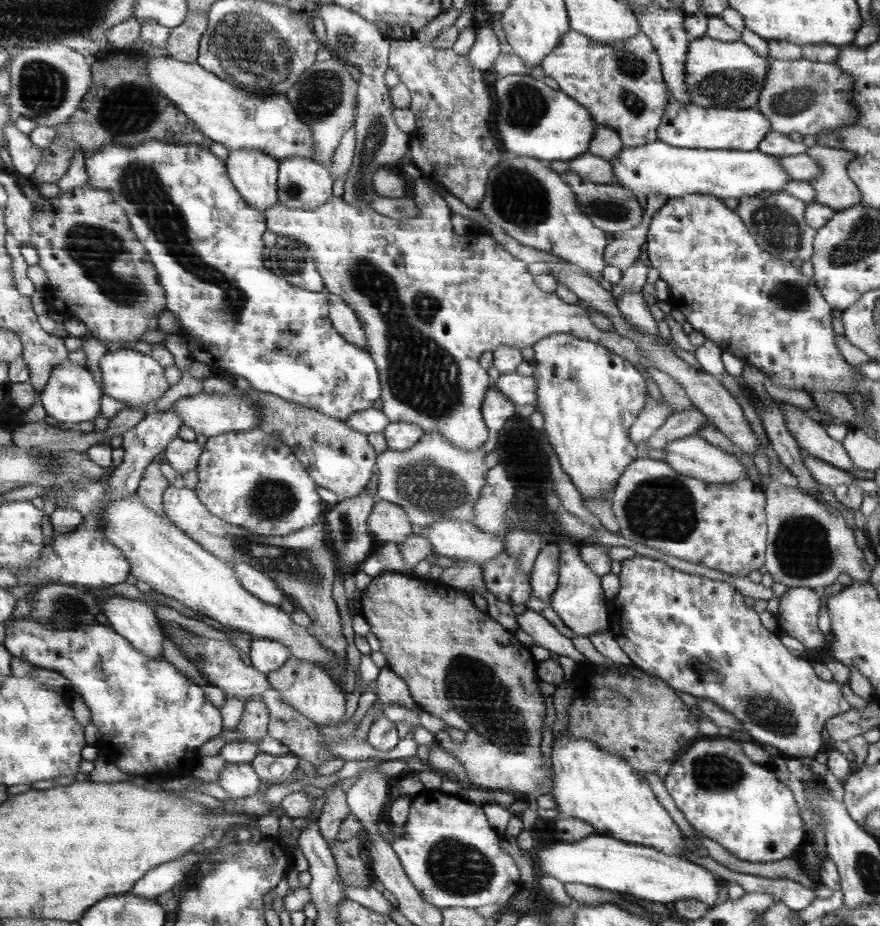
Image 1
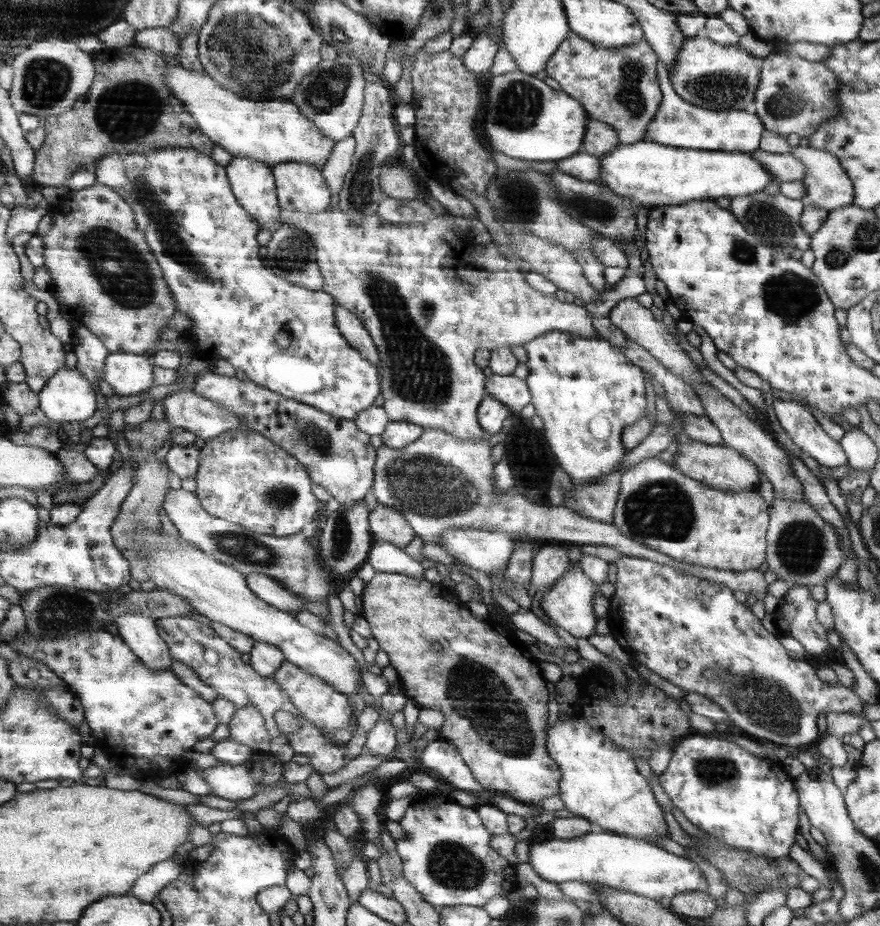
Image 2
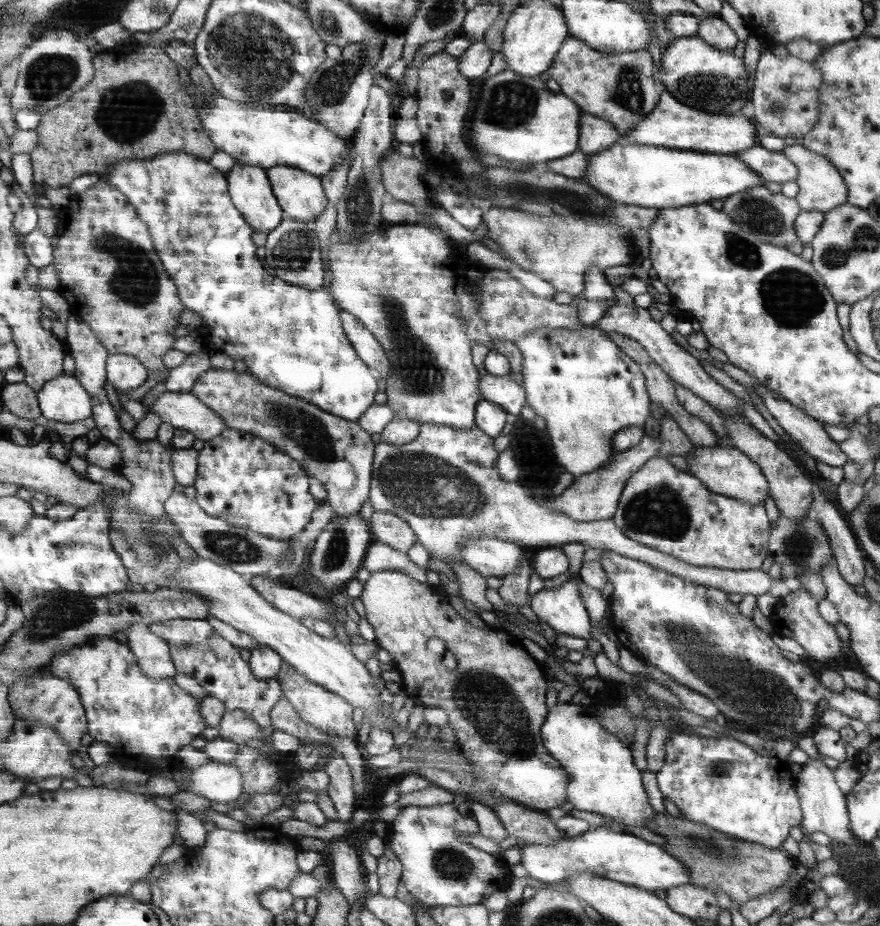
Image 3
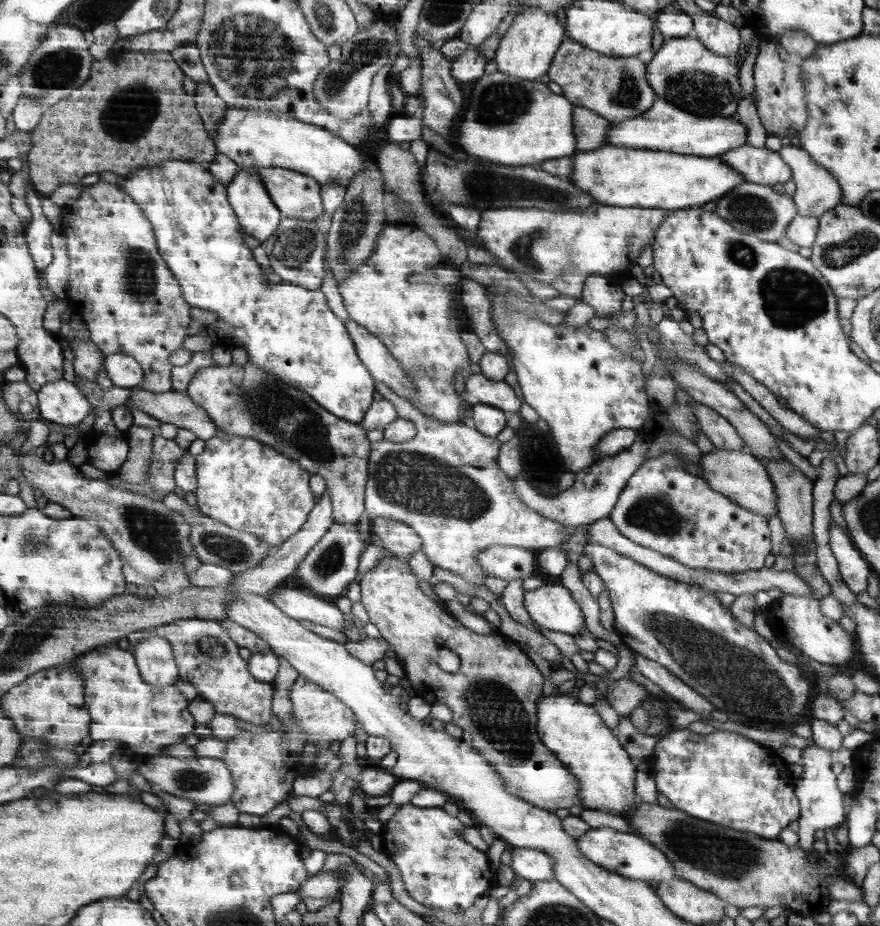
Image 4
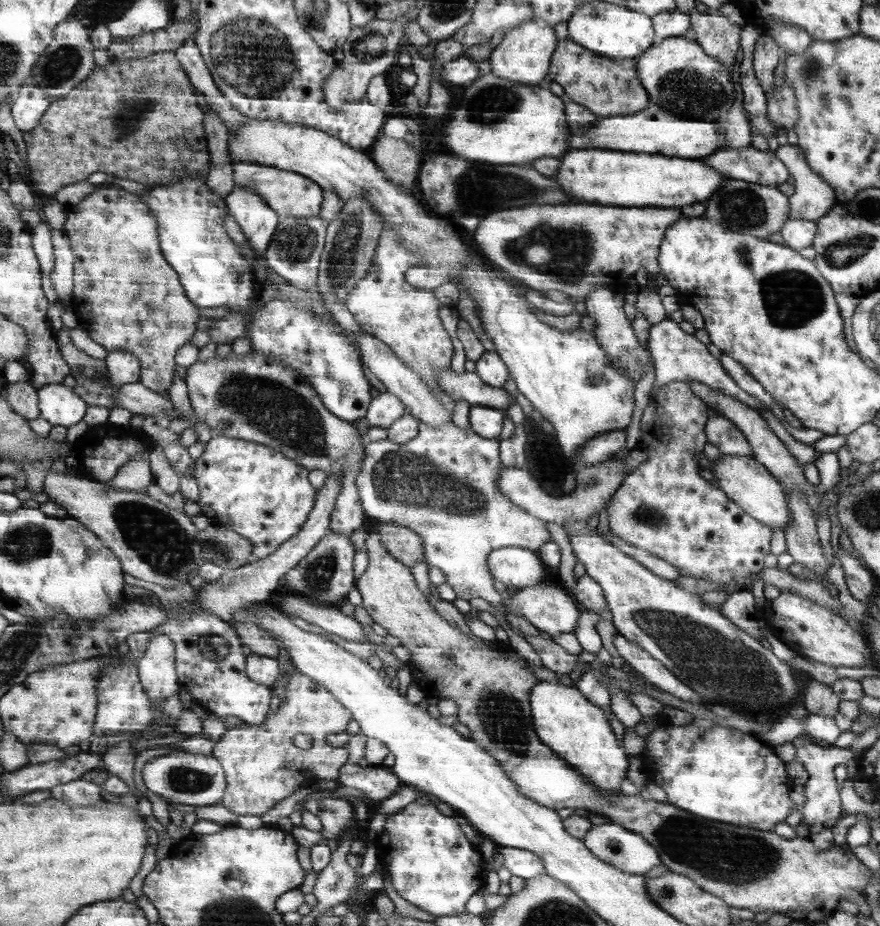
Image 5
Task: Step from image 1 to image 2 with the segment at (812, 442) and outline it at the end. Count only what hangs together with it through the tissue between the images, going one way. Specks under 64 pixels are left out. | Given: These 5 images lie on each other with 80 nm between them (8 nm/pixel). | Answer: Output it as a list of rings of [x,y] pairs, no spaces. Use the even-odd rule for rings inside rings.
[[[773,399],[771,408],[789,440],[820,466],[835,468],[848,464],[840,443],[831,439],[802,405],[795,401]]]

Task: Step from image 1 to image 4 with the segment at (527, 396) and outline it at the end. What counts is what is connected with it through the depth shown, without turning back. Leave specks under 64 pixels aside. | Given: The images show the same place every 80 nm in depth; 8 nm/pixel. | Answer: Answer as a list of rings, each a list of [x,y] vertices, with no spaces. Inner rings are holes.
[[[481,373],[469,375],[464,380],[464,389],[471,404],[482,403],[501,410],[503,414],[517,412],[522,404],[505,381],[495,382]]]

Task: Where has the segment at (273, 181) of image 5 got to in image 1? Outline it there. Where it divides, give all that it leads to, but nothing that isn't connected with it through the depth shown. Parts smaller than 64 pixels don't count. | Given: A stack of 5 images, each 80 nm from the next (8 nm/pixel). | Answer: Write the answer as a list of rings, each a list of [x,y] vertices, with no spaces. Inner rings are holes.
[[[297,156],[280,161],[279,202],[289,208],[317,210],[333,198],[332,171],[315,159]]]

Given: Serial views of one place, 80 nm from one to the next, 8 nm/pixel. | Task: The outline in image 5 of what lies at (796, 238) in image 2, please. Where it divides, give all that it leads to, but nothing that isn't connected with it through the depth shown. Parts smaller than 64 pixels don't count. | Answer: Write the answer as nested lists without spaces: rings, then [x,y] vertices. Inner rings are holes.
[[[727,179],[715,193],[704,202],[705,211],[701,218],[711,219],[739,234],[754,235],[767,239],[771,233],[779,231],[788,220],[788,198],[776,187],[761,186],[757,183]]]

